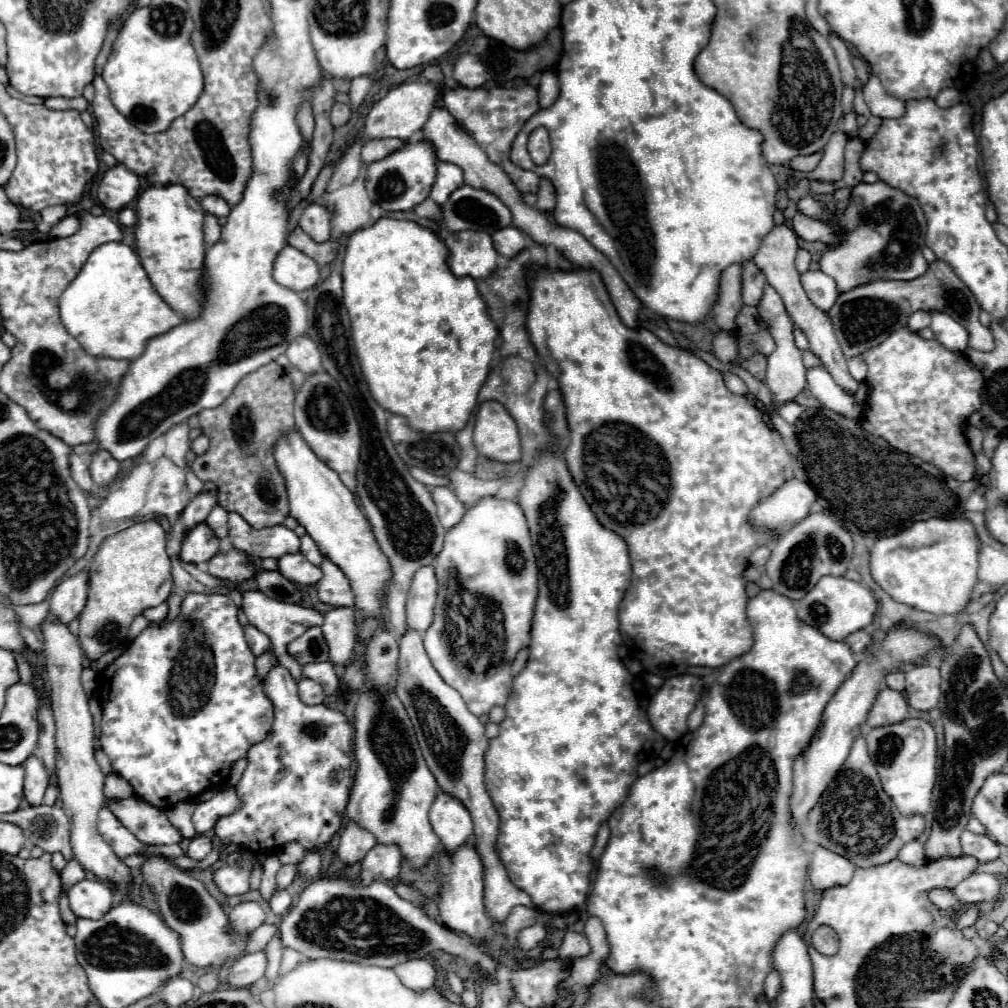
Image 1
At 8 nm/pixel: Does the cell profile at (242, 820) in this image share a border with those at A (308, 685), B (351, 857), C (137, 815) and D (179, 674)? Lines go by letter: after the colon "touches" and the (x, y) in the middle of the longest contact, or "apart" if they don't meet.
A: touches (303, 701)
B: touches (339, 830)
C: apart
D: touches (271, 721)

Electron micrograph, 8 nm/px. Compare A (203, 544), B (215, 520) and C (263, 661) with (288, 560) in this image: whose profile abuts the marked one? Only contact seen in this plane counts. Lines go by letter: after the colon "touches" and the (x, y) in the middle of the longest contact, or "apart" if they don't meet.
A: apart
B: apart
C: apart

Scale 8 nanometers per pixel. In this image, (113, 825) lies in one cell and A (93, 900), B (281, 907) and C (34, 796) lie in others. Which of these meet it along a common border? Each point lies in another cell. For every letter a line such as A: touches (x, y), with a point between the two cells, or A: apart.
A: apart
B: apart
C: apart

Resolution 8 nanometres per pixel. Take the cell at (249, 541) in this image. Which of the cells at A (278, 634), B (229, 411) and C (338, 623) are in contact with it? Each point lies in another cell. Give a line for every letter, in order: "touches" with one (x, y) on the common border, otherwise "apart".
A: apart
B: touches (250, 524)
C: apart

